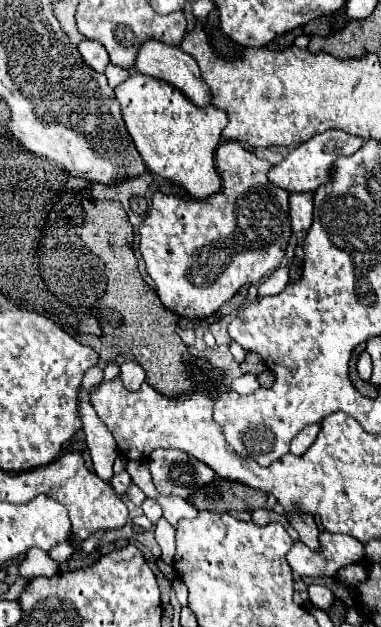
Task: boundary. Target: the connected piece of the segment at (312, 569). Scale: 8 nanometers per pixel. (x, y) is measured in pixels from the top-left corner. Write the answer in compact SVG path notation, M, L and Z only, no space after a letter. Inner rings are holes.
M328 533L320 535L320 553L312 553L302 541L296 541L290 553L286 555L290 569L298 577L318 577L334 573L350 563L358 563L364 557L364 545L356 541L352 535L342 533Z

